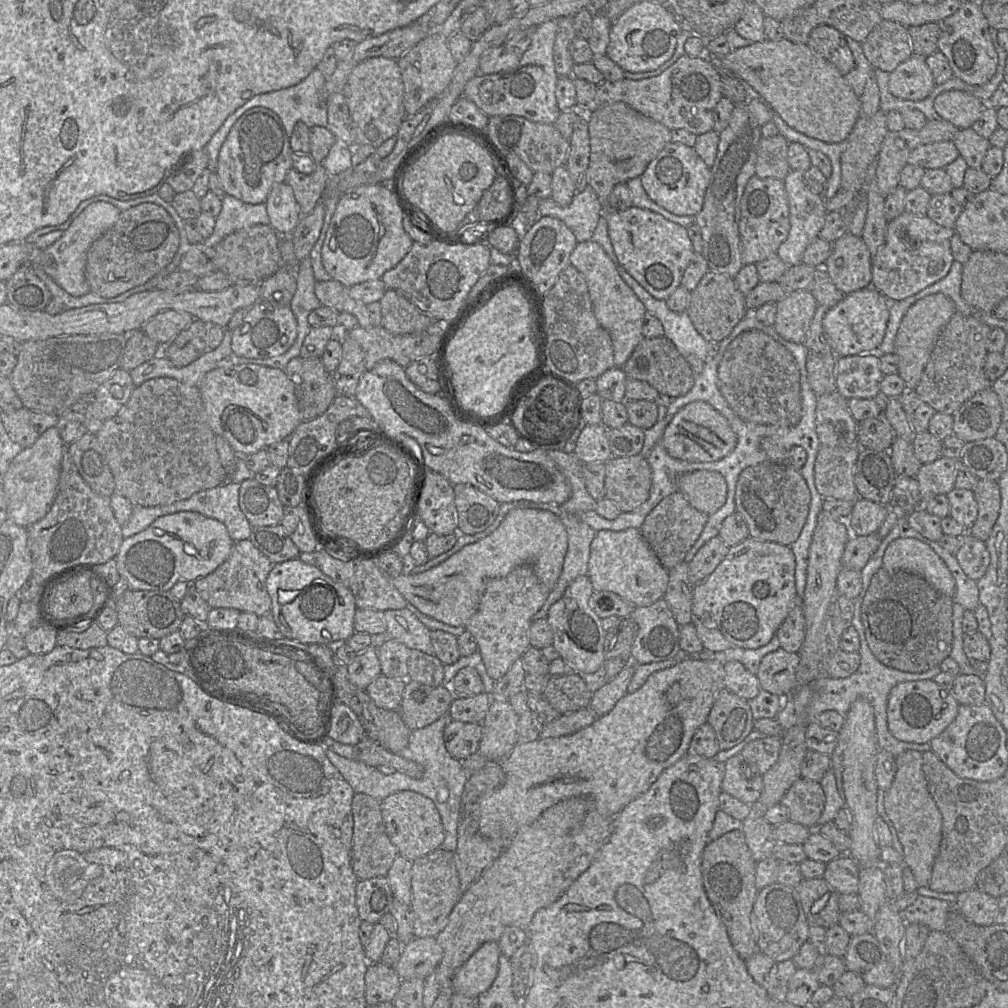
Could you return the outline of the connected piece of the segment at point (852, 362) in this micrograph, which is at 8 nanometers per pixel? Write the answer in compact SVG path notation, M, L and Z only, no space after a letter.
M878 352L836 358L836 391L846 399L874 399L883 377Z

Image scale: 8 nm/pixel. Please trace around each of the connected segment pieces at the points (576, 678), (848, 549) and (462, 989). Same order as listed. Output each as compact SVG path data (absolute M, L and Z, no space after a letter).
M578 674L551 676L542 693L560 715L589 707L593 692Z
M877 532L865 536L851 535L844 548L842 566L861 571L882 539Z
M497 941L483 943L452 977L454 992L478 997L497 976L501 951Z

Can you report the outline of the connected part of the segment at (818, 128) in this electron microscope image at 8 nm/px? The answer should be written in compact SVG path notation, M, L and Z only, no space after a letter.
M787 38L776 41L765 39L730 51L723 57L710 57L720 75L733 74L747 82L751 87L751 97L759 97L775 114L778 114L788 126L811 138L826 143L845 141L861 115L861 101L845 77L829 61L816 54L808 44L795 43Z

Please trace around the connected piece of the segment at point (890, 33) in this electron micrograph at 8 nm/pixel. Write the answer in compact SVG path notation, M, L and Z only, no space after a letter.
M882 19L861 44L872 67L888 73L913 54L908 27L892 20Z

